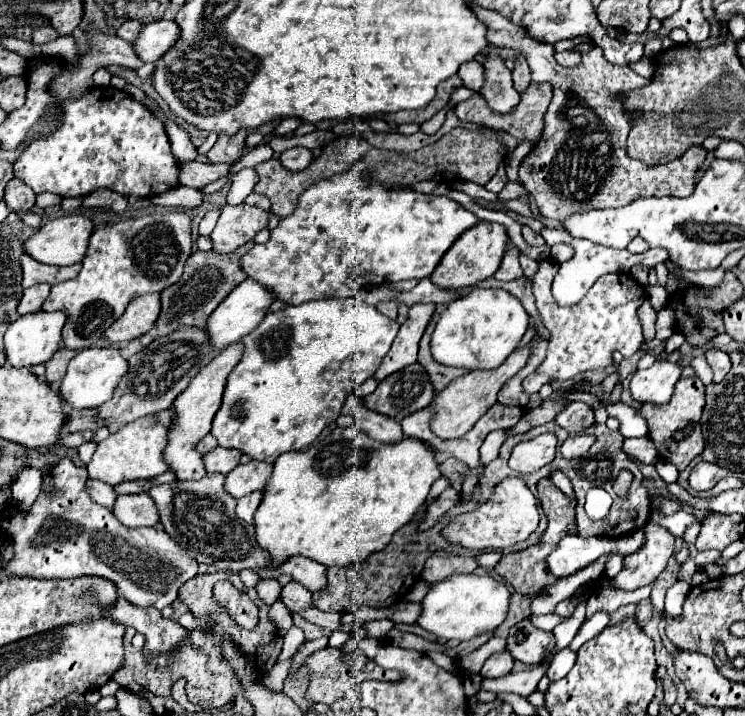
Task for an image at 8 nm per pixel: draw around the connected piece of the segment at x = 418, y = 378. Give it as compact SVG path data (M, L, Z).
M414 363L414 365L408 365L408 367L392 373L382 383L378 383L376 391L370 393L368 397L364 397L364 407L370 411L388 415L396 421L402 421L406 415L412 415L412 413L428 407L430 399L434 399L434 387L428 381L428 373L424 371L424 367L420 363Z

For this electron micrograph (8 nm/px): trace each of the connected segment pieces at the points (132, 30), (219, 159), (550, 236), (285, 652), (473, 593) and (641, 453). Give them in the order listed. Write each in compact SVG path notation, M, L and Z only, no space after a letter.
M124 21L124 23L118 27L116 37L126 39L126 41L132 41L132 39L134 39L134 35L138 35L140 27L142 27L142 23L140 23L140 21Z
M242 131L242 135L220 135L216 145L208 151L208 159L210 163L234 163L242 157L244 151L244 139L246 139L246 131Z
M542 229L540 235L546 239L546 243L556 243L556 241L562 241L562 243L570 243L574 247L574 257L568 261L568 263L562 263L556 277L554 277L554 283L552 283L552 293L554 293L554 299L558 301L558 305L574 305L582 299L582 295L592 287L592 283L604 275L604 273L614 273L614 271L628 271L632 265L646 265L646 267L654 267L656 263L666 263L670 259L668 251L664 249L648 249L646 253L640 253L640 255L632 255L630 251L626 249L606 249L602 245L596 245L596 243L590 243L586 239L570 239L570 235L566 235L566 231L562 229Z
M292 627L292 629L286 633L286 637L284 637L284 647L282 647L280 655L278 655L278 661L290 659L290 657L298 651L298 647L300 647L302 643L304 643L304 633L302 633L302 629Z
M452 575L430 587L426 597L422 599L422 615L418 617L416 625L440 639L468 641L502 625L508 613L508 599L508 587L502 581L492 579L490 575Z
M640 437L640 439L624 439L624 451L638 463L642 465L656 465L660 461L658 451L654 447L654 443L648 437Z

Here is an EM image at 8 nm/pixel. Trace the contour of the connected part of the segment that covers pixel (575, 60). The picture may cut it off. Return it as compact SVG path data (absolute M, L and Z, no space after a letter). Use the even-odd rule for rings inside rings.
M562 51L562 53L556 53L556 61L562 65L562 67L576 67L580 63L582 55L576 53L576 51Z

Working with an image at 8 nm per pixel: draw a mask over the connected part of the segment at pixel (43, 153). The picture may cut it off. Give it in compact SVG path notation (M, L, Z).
M94 87L80 99L68 99L62 103L62 119L56 121L56 127L58 129L52 135L34 139L14 165L14 175L36 193L48 191L60 197L84 197L104 187L126 197L136 195L150 199L178 185L180 165L172 157L164 125L124 91L112 87Z

